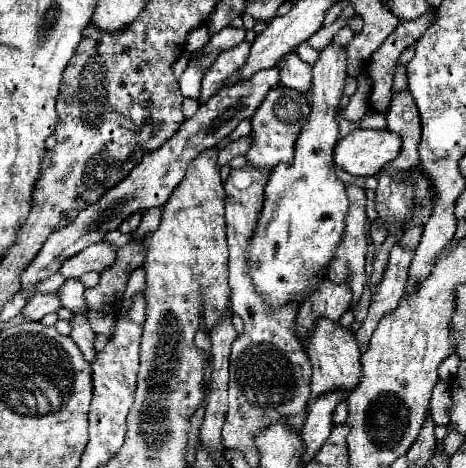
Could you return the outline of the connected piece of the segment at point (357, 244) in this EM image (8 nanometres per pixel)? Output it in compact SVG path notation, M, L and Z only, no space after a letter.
M347 185L347 193L349 193L349 213L347 213L347 229L345 229L345 237L341 241L341 245L335 251L335 259L331 261L327 279L333 283L345 283L351 287L353 293L353 301L351 307L353 309L363 293L363 287L367 283L367 275L365 275L365 253L367 253L367 233L365 233L365 223L367 223L367 215L365 215L365 191L355 187L355 185Z

